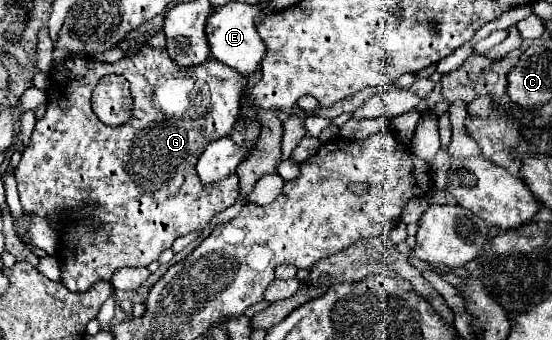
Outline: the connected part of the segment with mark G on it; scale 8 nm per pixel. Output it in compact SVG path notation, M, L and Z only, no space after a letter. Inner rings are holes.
M142 45L138 49L136 55L130 55L130 57L124 57L116 63L102 63L102 61L96 61L96 59L90 59L90 57L84 57L84 55L74 55L74 57L66 57L62 59L50 73L48 77L50 85L46 89L46 95L48 95L48 105L46 105L46 115L42 119L36 121L36 127L34 127L34 133L32 133L32 141L30 145L26 147L26 151L22 153L22 159L20 159L20 165L16 169L16 183L18 183L18 195L20 195L20 203L22 203L22 209L30 215L56 215L60 219L60 229L58 229L58 249L56 249L56 257L60 261L60 271L62 271L62 285L68 287L70 291L74 293L82 293L86 291L88 287L92 287L96 281L108 281L112 277L114 271L122 269L122 267L148 267L152 261L156 261L160 257L162 251L170 249L174 239L194 231L194 229L204 229L210 225L210 219L214 215L218 215L220 211L224 211L226 207L234 205L236 199L238 199L238 177L232 173L216 183L210 183L210 185L204 185L196 173L196 163L202 155L202 151L206 149L208 143L220 139L220 137L226 137L230 133L230 129L234 127L234 123L238 121L238 115L240 115L240 97L242 97L242 91L248 87L248 79L244 75L238 75L234 69L218 63L216 59L208 59L206 63L200 63L200 65L194 65L194 67L180 67L176 65L168 51L162 49L162 47L152 47L152 45ZM110 73L116 73L116 75L122 75L128 79L130 83L130 89L132 89L132 99L134 99L134 105L132 105L132 117L124 123L124 125L118 125L118 127L108 127L104 125L92 111L90 107L90 87L96 87L98 81L104 77L104 75L110 75ZM84 219L98 219L98 223L104 223L108 225L110 229L110 241L104 245L104 249L94 249L88 245L86 241L86 233L84 233L84 227L88 225L88 221Z

